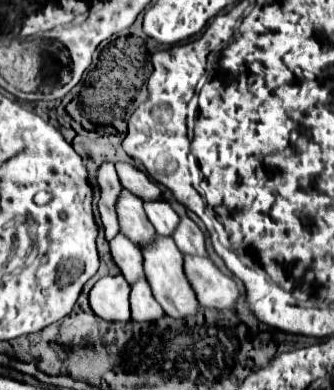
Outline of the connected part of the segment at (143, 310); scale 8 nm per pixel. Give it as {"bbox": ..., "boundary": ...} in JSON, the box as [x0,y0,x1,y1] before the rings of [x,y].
{"bbox":[130,280,166,322],"boundary":[[[146,280],[132,284],[130,306],[132,306],[132,320],[134,322],[158,322],[160,318],[166,316],[162,306],[154,300],[152,290]]]}

